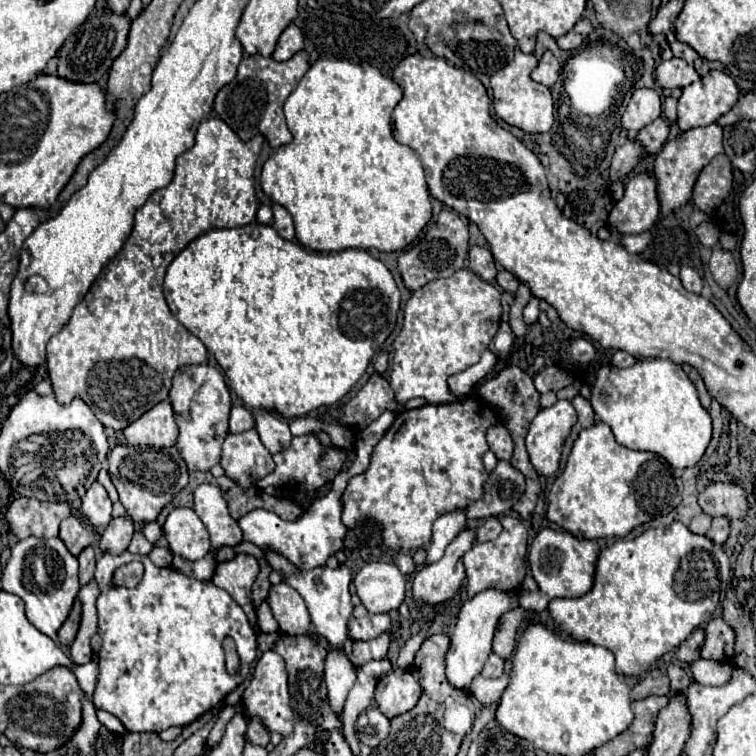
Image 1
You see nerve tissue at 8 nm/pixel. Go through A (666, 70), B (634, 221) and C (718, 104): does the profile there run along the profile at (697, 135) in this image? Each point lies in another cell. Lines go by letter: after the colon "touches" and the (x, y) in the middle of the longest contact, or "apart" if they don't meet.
A: apart
B: touches (657, 193)
C: touches (699, 126)

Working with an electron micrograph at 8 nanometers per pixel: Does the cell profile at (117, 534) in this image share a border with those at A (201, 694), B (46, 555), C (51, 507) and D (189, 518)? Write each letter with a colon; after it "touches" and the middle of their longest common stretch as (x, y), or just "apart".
A: touches (115, 553)
B: apart
C: apart
D: apart

